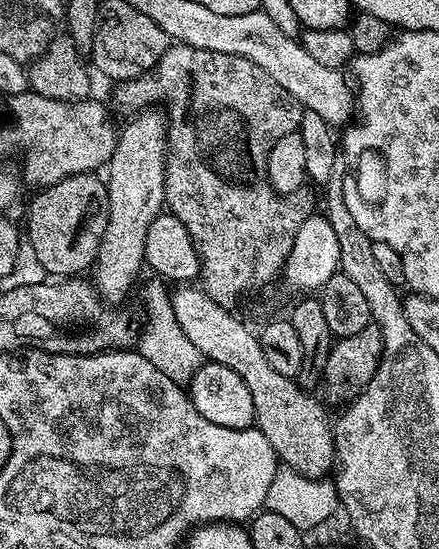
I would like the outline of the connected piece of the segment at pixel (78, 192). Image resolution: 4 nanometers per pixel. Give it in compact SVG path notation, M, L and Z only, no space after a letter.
M94 173L68 175L65 179L51 182L30 203L30 212L26 215L24 235L30 238L30 247L34 250L34 259L47 271L50 277L78 277L89 272L98 255L97 242L74 243L78 239L78 230L90 223L98 214L103 214L108 203L106 184Z

